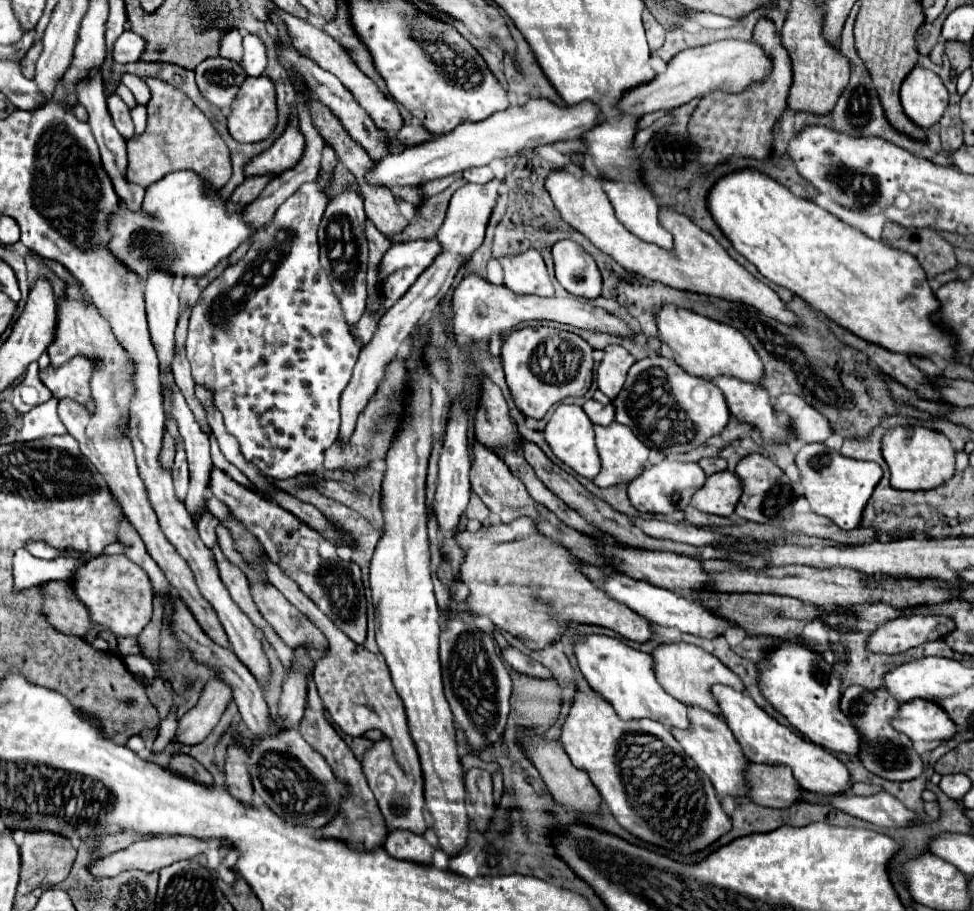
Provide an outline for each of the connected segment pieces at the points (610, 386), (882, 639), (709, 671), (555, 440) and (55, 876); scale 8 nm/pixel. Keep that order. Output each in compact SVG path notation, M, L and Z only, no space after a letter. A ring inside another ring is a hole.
M621 345L605 347L605 357L597 369L597 385L609 397L615 399L623 389L629 367L635 363L635 357Z
M939 615L897 617L877 627L867 637L867 649L873 653L903 653L911 647L935 641L953 629L955 623L949 617Z
M663 643L651 651L651 657L653 657L653 673L657 681L661 683L661 687L685 705L699 705L719 715L719 707L713 695L709 693L709 687L715 683L723 683L723 685L733 685L733 689L743 691L741 679L731 669L727 669L717 657L703 651L701 647L695 647L689 643Z
M561 403L547 427L545 427L545 441L549 443L551 451L565 463L569 465L573 471L577 471L579 475L587 477L587 479L593 479L597 473L599 473L599 467L601 467L601 459L599 459L599 453L597 453L597 447L595 447L595 431L593 431L593 423L591 419L583 413L583 409L579 405L569 405L569 403Z
M47 831L25 833L25 841L21 843L21 881L17 887L17 895L27 895L39 887L59 885L69 875L75 855L77 851L71 847L71 841L61 835Z

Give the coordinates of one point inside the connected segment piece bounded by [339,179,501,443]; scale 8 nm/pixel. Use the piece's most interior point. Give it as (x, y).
(462, 232)

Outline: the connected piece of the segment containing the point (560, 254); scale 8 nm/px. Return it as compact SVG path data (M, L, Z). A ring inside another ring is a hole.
M573 241L553 245L555 277L575 297L597 299L601 295L601 273L589 253Z

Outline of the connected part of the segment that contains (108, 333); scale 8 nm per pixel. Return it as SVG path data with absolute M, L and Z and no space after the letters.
M63 297L57 307L57 335L55 335L53 343L47 347L47 353L49 353L51 367L61 367L63 363L71 361L77 355L89 357L89 361L93 361L91 393L93 393L95 409L93 411L85 409L85 405L77 405L77 401L73 401L73 399L61 399L59 401L59 417L63 421L63 425L67 427L67 431L71 433L71 437L77 439L81 453L105 477L113 497L121 503L125 517L129 517L129 523L141 535L141 539L147 547L147 553L157 561L157 565L165 573L167 581L179 591L181 599L185 601L189 611L195 615L201 629L217 645L229 647L227 635L217 619L217 613L201 597L189 565L185 565L185 561L181 561L181 557L177 557L177 549L173 549L173 545L169 545L169 539L165 537L165 533L161 533L157 513L151 507L145 483L141 481L141 477L137 473L137 459L135 459L133 443L129 437L129 423L125 425L125 429L121 427L123 417L129 415L129 401L133 397L133 361L129 361L129 353L125 353L125 349L121 349L121 343L117 341L117 337L113 337L113 331L109 329L109 321L105 321L105 317L101 317L101 311L91 301L73 301L69 297Z

